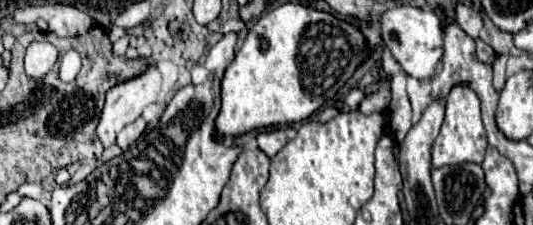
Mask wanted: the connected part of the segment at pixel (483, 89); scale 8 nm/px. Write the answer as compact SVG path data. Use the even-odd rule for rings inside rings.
M451 23L451 25L445 27L445 55L443 55L441 67L437 69L435 77L431 79L431 99L447 97L447 93L451 91L451 87L457 81L471 83L471 89L479 95L479 99L483 103L481 105L483 107L483 117L495 117L499 93L493 87L493 67L489 67L489 63L481 63L475 57L475 43L473 43L473 39L457 23Z

